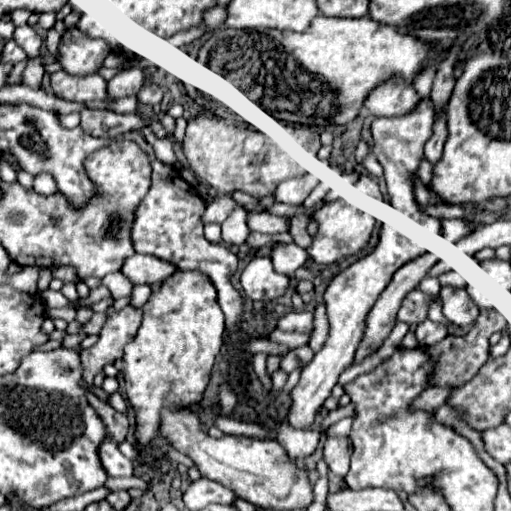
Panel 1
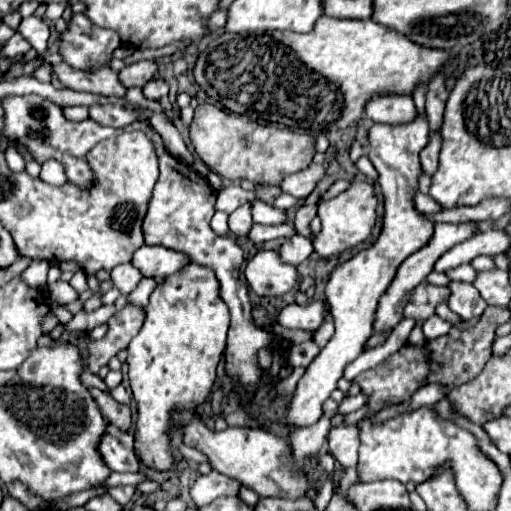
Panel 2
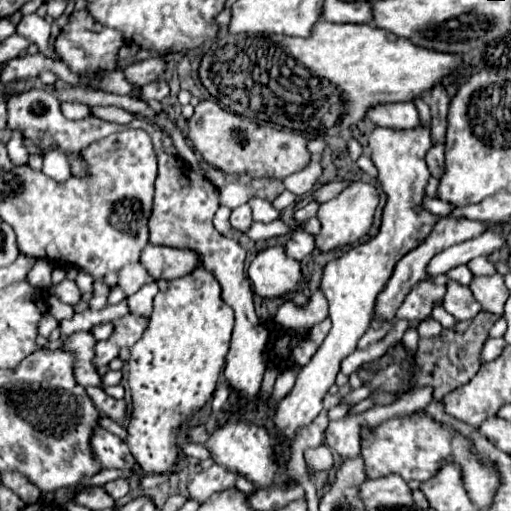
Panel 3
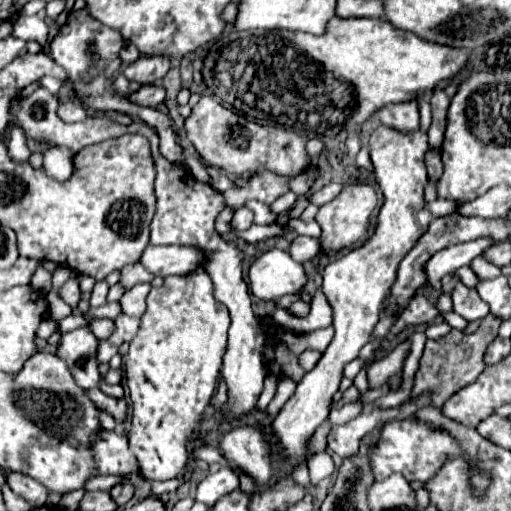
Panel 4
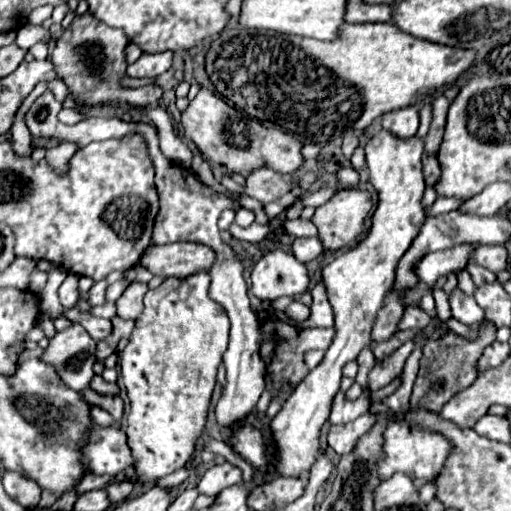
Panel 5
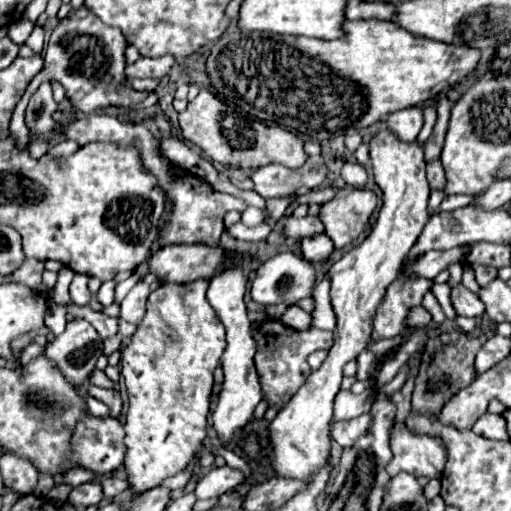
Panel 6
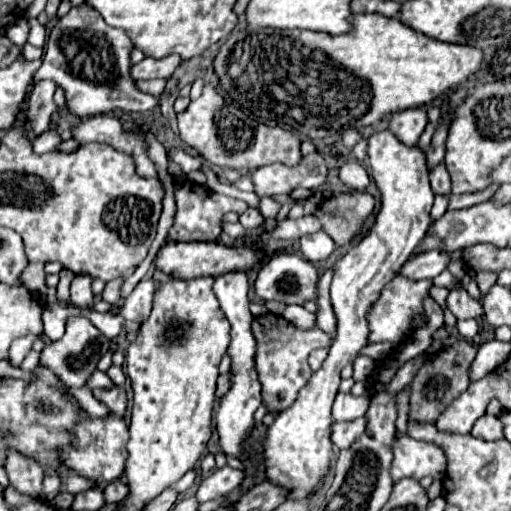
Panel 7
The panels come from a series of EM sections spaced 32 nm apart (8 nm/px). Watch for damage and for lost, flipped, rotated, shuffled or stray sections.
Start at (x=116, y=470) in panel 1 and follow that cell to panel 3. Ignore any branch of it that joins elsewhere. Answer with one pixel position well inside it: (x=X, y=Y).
(x=110, y=451)

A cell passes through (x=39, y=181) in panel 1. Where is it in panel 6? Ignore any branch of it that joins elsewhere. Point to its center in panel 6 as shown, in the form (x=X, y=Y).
(x=69, y=148)

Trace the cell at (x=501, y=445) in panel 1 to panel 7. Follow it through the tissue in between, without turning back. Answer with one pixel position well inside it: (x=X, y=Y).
(x=489, y=428)

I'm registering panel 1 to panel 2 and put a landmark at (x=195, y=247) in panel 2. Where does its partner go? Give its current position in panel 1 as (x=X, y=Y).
(x=188, y=256)

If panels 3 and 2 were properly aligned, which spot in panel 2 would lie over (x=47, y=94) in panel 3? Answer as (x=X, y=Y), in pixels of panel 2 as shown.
(x=46, y=96)

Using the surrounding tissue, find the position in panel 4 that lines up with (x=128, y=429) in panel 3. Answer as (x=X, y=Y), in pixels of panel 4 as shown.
(x=131, y=432)

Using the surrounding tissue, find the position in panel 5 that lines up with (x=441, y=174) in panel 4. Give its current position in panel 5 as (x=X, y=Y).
(x=436, y=174)

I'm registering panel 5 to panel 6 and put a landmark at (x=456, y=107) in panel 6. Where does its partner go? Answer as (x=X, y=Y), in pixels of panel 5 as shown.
(x=455, y=108)

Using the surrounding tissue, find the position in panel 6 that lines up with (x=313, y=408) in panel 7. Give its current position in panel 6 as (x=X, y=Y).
(x=315, y=406)

